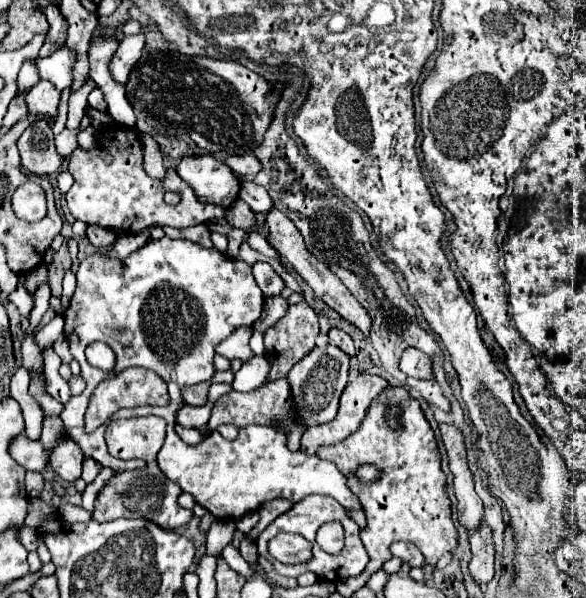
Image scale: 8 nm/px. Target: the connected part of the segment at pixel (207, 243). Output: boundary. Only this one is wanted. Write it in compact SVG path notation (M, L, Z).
M197 225L197 227L189 227L189 229L171 229L171 227L163 227L165 235L171 239L189 239L205 249L215 249L211 239L209 239L209 229L205 225Z

